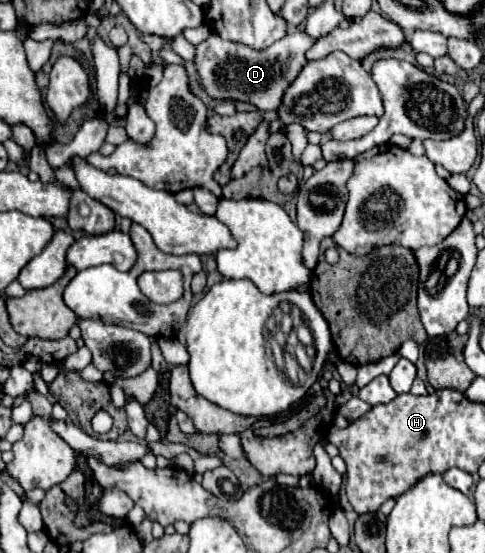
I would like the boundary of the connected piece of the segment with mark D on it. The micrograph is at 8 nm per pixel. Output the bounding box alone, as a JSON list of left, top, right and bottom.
[194,30,316,110]

